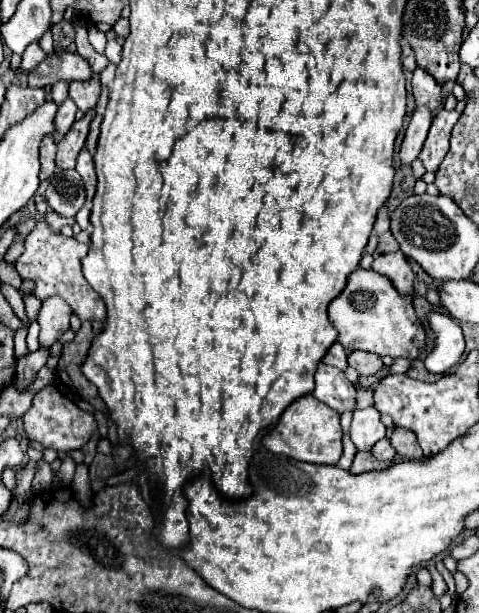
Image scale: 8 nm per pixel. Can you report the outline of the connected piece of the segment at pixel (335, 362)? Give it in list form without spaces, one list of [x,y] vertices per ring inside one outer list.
[[[335,342],[335,344],[329,348],[329,352],[325,354],[323,362],[329,364],[329,366],[335,366],[335,368],[339,368],[339,370],[345,370],[345,368],[347,368],[347,356],[345,356],[343,346],[341,346],[339,342]]]

